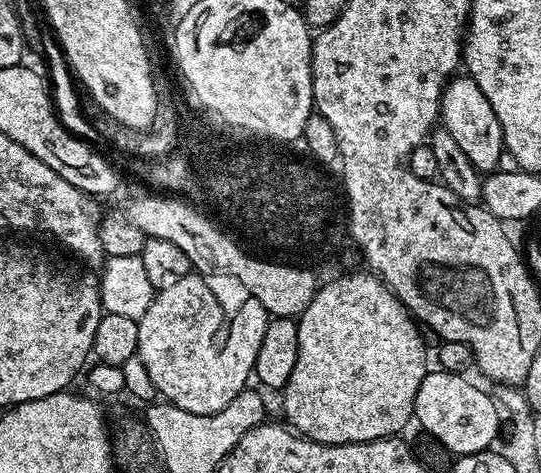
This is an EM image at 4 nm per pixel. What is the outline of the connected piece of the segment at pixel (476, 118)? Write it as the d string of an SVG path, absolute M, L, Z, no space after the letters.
M459 73L447 80L447 86L443 88L443 96L439 102L439 117L441 125L453 135L477 172L490 173L500 166L499 158L504 158L505 155L501 121L497 121L493 105L485 101L481 85L477 85L477 81L473 81L470 75Z

